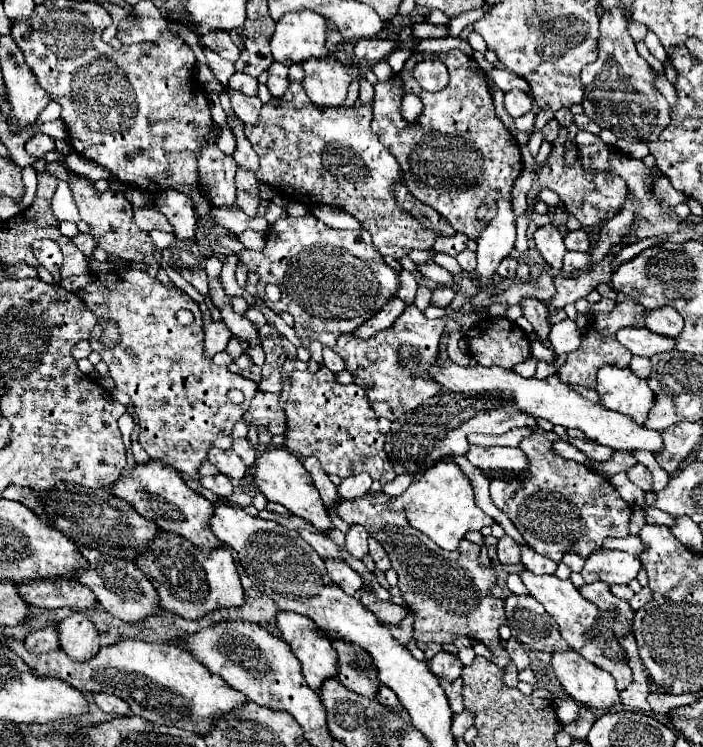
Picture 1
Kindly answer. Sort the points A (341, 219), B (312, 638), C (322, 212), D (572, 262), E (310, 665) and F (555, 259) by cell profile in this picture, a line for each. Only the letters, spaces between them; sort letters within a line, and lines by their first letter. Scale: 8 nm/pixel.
A C
B E
D
F

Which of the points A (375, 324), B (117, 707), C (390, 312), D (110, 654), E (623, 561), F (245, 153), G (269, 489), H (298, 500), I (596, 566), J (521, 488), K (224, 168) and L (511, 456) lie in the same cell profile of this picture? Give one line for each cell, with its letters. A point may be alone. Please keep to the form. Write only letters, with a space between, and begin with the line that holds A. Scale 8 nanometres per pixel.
A C
B
D
E I
F
G H
J
K
L

